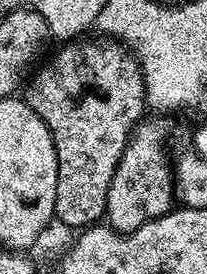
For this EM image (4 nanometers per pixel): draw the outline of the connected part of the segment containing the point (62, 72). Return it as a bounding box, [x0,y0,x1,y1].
[22,41,145,229]

